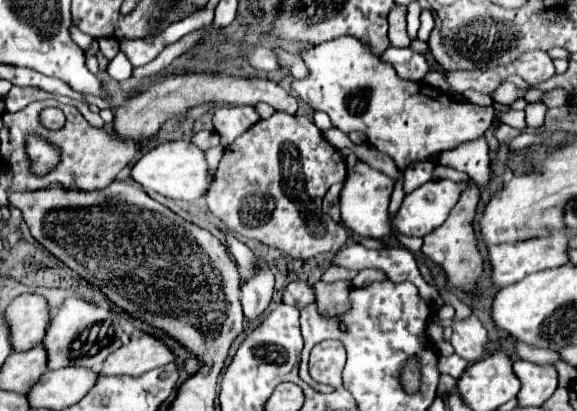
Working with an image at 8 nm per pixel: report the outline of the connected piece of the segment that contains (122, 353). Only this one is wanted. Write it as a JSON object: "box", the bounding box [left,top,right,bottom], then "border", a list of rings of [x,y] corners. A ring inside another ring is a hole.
{"box":[98,331,174,377],"border":[[[136,331],[126,345],[108,355],[98,375],[140,377],[142,373],[152,371],[154,367],[162,367],[170,361],[174,361],[174,355],[166,345],[162,345],[152,335]]]}

